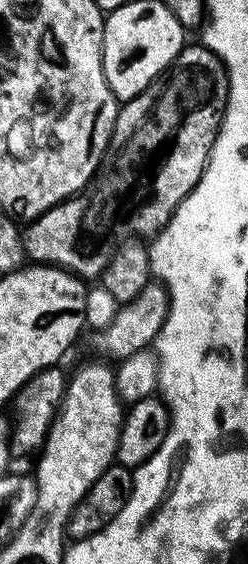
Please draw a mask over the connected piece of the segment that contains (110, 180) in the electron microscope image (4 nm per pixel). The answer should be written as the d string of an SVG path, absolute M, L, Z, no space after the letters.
M200 43L192 44L182 48L164 72L155 77L138 96L118 107L109 144L88 184L76 196L62 200L24 225L20 238L30 261L41 266L64 268L86 282L96 281L109 264L119 237L152 237L173 216L179 202L191 194L205 173L213 143L221 129L221 120L225 116L225 103L229 101L229 74L225 71L225 63L210 48Z

